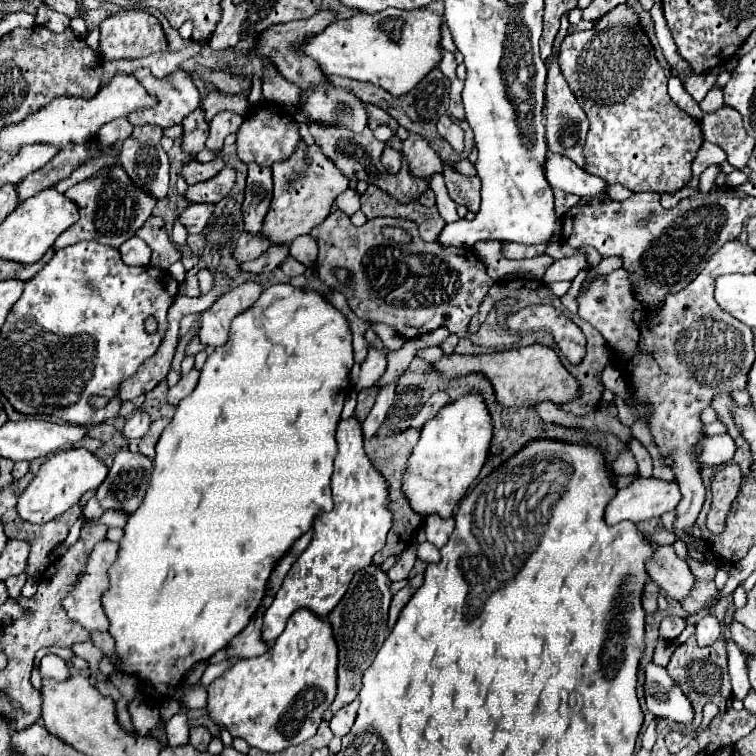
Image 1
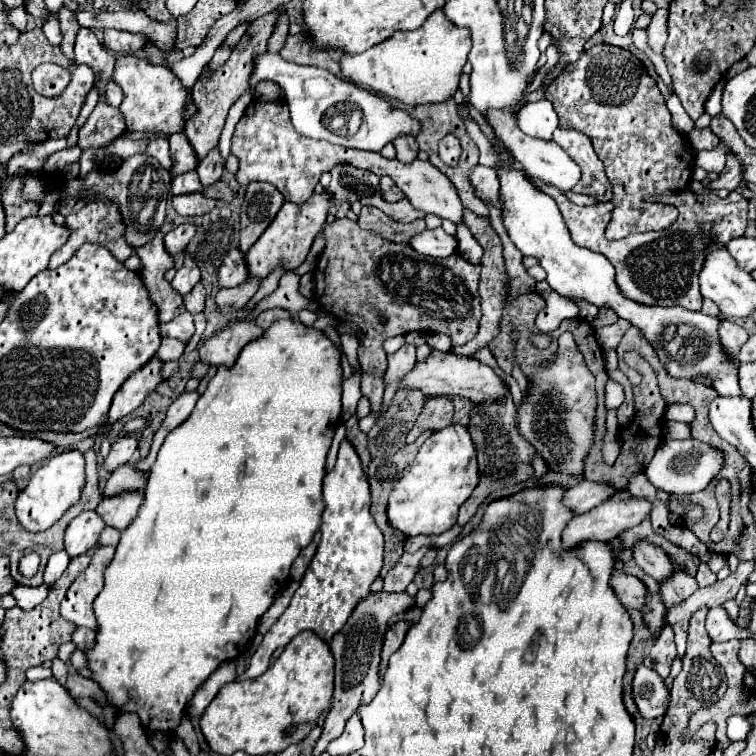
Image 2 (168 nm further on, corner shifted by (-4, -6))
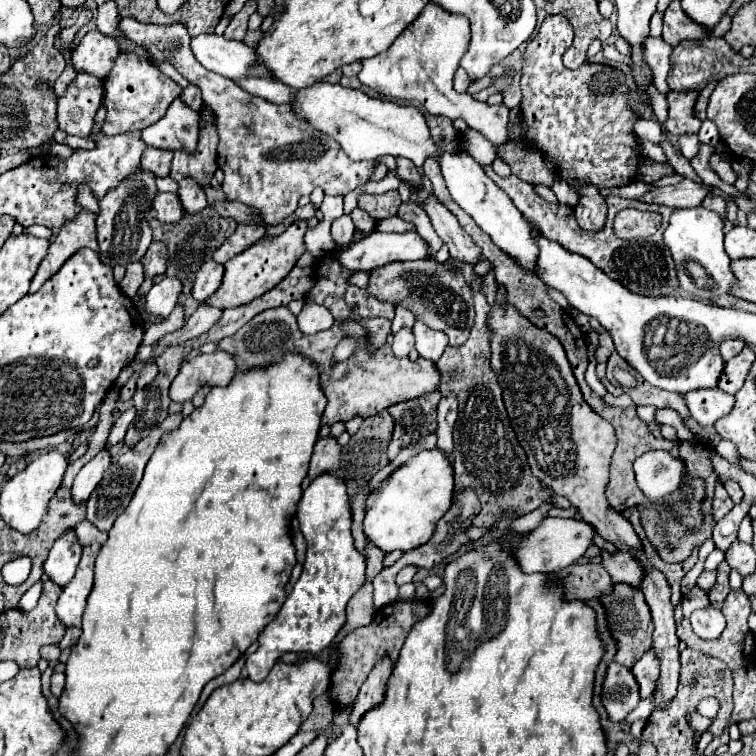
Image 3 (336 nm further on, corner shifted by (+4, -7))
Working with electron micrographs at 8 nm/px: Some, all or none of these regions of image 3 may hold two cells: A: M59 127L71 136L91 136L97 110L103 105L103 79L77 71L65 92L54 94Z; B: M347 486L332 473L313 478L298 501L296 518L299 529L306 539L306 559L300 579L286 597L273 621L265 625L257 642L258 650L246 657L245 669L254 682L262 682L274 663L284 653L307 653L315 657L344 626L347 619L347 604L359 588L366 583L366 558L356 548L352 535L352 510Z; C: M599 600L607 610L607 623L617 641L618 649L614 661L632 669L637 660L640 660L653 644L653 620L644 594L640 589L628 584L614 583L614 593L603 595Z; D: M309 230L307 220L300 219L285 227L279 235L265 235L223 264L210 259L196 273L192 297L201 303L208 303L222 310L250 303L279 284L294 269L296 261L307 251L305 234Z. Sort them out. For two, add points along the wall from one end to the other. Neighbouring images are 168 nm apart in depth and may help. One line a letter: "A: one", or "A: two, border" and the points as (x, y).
A: one
B: one
C: one
D: two, border (224, 265), (221, 283), (205, 302)

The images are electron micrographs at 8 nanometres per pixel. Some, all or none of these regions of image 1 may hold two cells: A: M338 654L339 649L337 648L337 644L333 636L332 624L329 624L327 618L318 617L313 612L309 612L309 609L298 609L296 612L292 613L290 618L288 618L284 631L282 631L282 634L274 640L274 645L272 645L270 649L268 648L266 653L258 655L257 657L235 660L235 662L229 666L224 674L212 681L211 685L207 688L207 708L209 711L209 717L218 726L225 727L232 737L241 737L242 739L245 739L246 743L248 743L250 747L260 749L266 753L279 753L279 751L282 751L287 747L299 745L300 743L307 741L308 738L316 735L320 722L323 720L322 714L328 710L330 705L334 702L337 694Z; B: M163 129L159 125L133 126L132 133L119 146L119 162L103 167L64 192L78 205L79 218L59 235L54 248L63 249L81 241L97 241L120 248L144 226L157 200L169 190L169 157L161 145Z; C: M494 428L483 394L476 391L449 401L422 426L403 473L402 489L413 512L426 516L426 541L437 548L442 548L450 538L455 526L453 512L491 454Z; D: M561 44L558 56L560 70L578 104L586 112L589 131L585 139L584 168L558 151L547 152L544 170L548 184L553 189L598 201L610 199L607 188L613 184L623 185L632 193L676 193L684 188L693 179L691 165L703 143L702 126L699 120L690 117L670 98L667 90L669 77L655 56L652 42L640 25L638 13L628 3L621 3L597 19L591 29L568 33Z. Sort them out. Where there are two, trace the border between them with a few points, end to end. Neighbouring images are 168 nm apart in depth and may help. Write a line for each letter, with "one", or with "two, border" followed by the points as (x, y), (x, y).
A: one
B: two, border (119, 161), (129, 178), (157, 199)
C: two, border (426, 516), (434, 512), (440, 516), (451, 516)
D: two, border (583, 170), (599, 176), (609, 184)

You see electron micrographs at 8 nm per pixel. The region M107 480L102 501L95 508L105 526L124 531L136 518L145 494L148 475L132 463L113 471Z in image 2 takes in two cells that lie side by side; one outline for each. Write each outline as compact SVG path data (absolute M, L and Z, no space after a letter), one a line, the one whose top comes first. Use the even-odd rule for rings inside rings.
M126 463L113 471L107 480L103 496L113 497L113 495L123 494L126 491L139 490L145 486L148 475L140 472L132 463Z
M141 486L139 490L126 491L113 497L103 496L95 508L96 514L104 521L105 526L122 532L136 518L144 494L145 486Z

